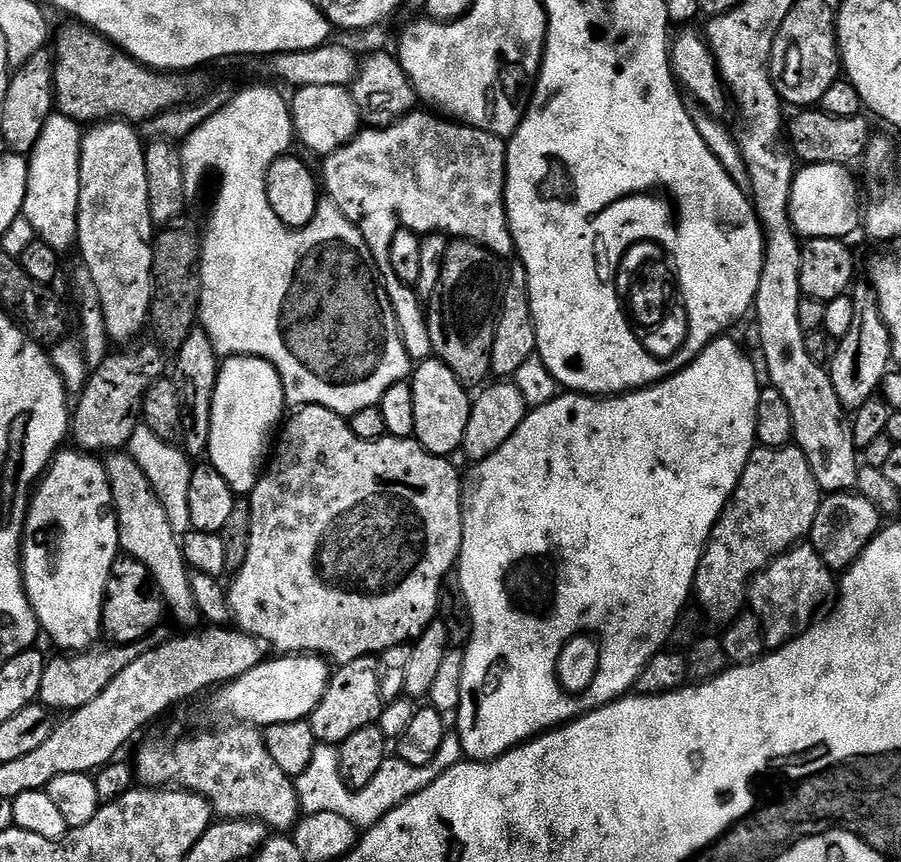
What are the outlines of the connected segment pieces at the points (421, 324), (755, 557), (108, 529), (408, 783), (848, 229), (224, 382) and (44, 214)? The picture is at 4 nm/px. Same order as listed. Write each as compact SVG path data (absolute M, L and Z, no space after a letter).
M420 111L409 112L387 128L361 131L346 147L322 160L323 191L346 214L348 221L360 229L362 238L366 238L412 362L429 359L432 343L425 305L416 295L415 287L403 284L398 274L394 274L390 262L394 234L405 226L440 226L443 220L469 220L472 224L488 224L486 247L497 256L507 258L514 252L508 212L504 208L508 163L505 141L489 132Z
M795 446L752 450L738 486L710 534L696 575L695 599L705 617L727 626L745 611L750 585L782 552L795 548L811 533L822 493L804 451Z
M71 451L57 452L48 465L48 471L35 485L30 496L22 541L24 588L32 600L43 635L48 635L64 654L89 651L101 639L104 595L108 592L108 579L120 552L120 535L104 465L95 455Z
M448 734L445 735L438 754L434 754L433 760L426 762L426 766L410 766L398 758L389 758L385 760L382 770L378 770L378 774L374 774L370 786L353 792L346 786L346 782L342 782L339 767L334 766L333 749L327 744L317 744L314 758L310 758L310 766L306 766L306 770L301 776L295 777L294 783L301 809L305 813L333 812L342 814L342 818L355 824L357 829L367 830L373 828L386 814L390 814L390 810L394 810L414 794L426 790L426 786L434 783L443 772L450 770L464 759L465 755L459 736Z
M809 164L801 167L792 184L792 224L801 237L848 238L862 224L862 204L856 180L842 164Z
M230 356L221 363L212 399L206 460L226 478L233 492L251 494L255 490L265 471L274 433L285 419L284 408L282 378L269 360L257 356Z
M53 114L28 156L28 185L22 215L34 226L37 237L61 254L73 251L78 226L80 197L80 155L84 132L77 121Z

